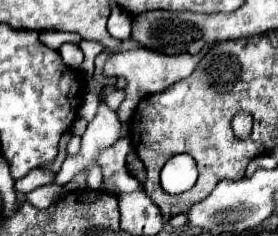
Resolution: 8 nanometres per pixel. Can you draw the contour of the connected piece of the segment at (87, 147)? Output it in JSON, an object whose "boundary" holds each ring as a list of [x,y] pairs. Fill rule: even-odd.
{"boundary":[[[101,102],[97,116],[89,122],[87,132],[83,134],[79,154],[65,158],[55,182],[59,186],[65,186],[67,182],[71,182],[71,178],[75,178],[85,170],[87,184],[89,186],[99,184],[103,180],[103,172],[95,160],[99,158],[103,148],[113,146],[115,140],[121,138],[121,132],[123,132],[123,124],[119,122],[117,114]]]}

